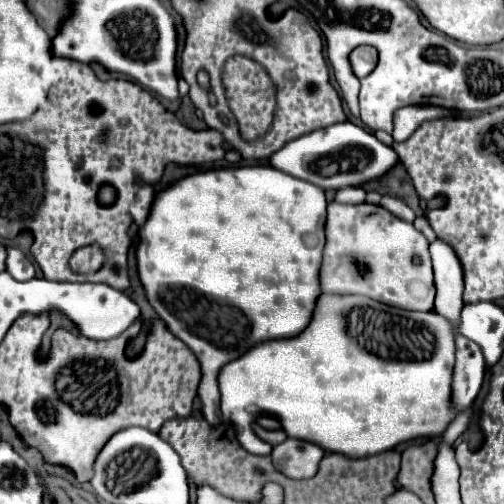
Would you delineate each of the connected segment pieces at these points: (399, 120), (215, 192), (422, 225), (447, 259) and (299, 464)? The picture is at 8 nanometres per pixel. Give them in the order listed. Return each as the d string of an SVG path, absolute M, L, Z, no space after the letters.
M409 105L409 107L401 107L395 111L393 115L393 139L395 141L405 141L407 137L413 135L413 127L419 127L423 121L427 119L435 119L435 117L449 117L451 111L443 109L443 107L433 107L433 105Z
M267 165L193 173L155 195L147 221L139 229L139 245L135 251L137 273L149 305L201 363L203 379L199 399L201 413L209 425L217 425L221 417L217 389L221 365L237 359L259 341L293 337L309 325L319 295L325 207L327 201L321 187Z
M425 216L417 217L414 221L414 226L425 235L425 239L427 239L429 243L433 243L433 241L437 239L437 235L433 233L433 229Z
M441 239L431 247L433 271L435 271L435 313L443 315L453 327L459 325L459 315L463 309L463 271L455 251Z
M287 439L273 447L273 465L291 479L309 479L317 473L325 451L309 441Z

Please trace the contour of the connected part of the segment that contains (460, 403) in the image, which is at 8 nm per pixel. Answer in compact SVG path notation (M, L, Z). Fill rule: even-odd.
M461 333L455 335L455 345L457 363L453 369L451 403L457 409L457 413L463 413L481 389L485 377L485 359L481 355L481 349Z

